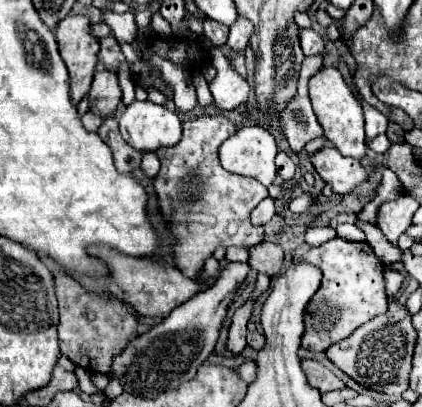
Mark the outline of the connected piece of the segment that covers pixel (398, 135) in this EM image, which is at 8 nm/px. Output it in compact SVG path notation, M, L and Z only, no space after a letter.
M390 120L390 124L388 124L386 136L390 138L392 144L402 144L402 142L404 142L404 130L402 130L396 122L392 122L392 120Z

